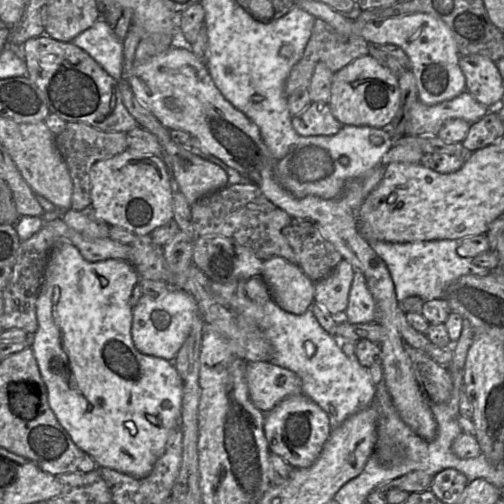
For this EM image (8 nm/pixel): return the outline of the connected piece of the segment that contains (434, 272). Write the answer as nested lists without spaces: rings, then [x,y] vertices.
[[[429,240],[406,243],[374,241],[370,244],[387,265],[399,303],[409,296],[419,296],[425,301],[444,298],[446,288],[460,276],[485,276],[491,273],[491,270],[475,265],[472,258],[461,257],[457,253],[459,240]]]

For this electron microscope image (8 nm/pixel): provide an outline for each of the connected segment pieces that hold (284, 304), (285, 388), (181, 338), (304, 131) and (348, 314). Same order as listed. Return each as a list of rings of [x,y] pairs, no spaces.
[[[282,257],[264,261],[262,277],[272,299],[284,311],[301,315],[314,304],[314,285],[302,269]]]
[[[247,362],[245,378],[252,403],[264,413],[285,398],[303,393],[300,377],[272,362]]]
[[[169,289],[159,296],[141,295],[132,308],[131,338],[137,351],[144,355],[173,361],[189,336],[199,315],[196,300],[182,289]]]
[[[311,102],[301,113],[292,116],[291,124],[299,135],[305,137],[334,135],[343,127],[324,102]]]
[[[355,271],[351,284],[344,320],[351,324],[376,322],[377,307],[368,288],[365,276]]]

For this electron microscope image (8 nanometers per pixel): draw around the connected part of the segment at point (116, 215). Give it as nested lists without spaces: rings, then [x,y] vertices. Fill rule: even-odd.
[[[126,149],[97,161],[89,172],[91,204],[98,218],[109,226],[119,226],[136,236],[149,235],[173,219],[171,177],[164,161],[153,155]]]

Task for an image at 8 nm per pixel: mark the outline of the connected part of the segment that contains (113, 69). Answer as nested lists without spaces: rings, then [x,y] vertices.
[[[104,19],[97,20],[91,27],[76,36],[71,43],[88,53],[115,80],[121,79],[124,40],[116,35]]]

